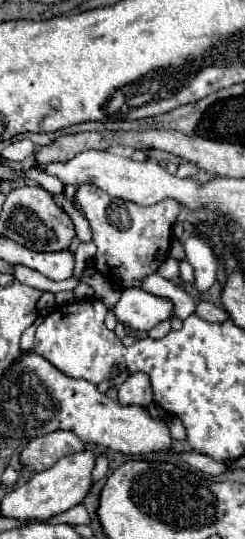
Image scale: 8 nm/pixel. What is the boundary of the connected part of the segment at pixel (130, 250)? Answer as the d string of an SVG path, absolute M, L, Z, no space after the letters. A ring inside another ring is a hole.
M93 184L79 186L75 200L85 210L85 216L93 230L93 242L97 244L97 256L93 260L95 268L109 280L119 280L121 288L139 286L141 280L153 272L159 270L161 260L169 256L169 244L171 244L171 228L179 214L179 202L177 200L161 200L153 206L139 206L133 202L125 202L119 198L113 198L99 190Z

